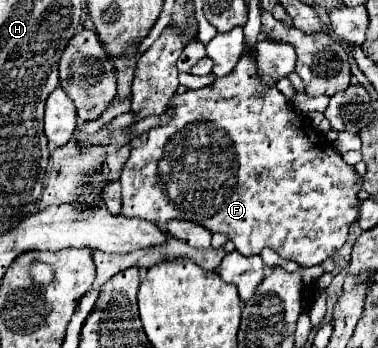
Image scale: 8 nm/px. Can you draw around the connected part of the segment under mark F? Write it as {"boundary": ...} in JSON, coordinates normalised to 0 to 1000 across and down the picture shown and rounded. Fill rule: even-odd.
{"boundary":[[[646,144],[635,178],[624,184],[619,207],[598,224],[571,224],[566,241],[529,253],[529,259],[497,259],[487,270],[466,270],[455,276],[455,293],[466,299],[460,333],[439,362],[413,362],[402,374],[392,374],[386,385],[376,385],[370,397],[354,397],[349,414],[349,443],[339,454],[339,466],[328,471],[323,506],[317,506],[317,534],[323,534],[323,603],[317,621],[333,626],[381,626],[413,649],[434,649],[450,632],[503,632],[519,644],[534,644],[540,655],[550,655],[561,672],[582,667],[598,672],[624,718],[646,736],[661,730],[688,730],[693,713],[720,713],[725,724],[735,724],[746,741],[757,747],[778,747],[794,764],[836,764],[852,759],[862,741],[873,741],[878,730],[889,730],[921,678],[921,655],[926,644],[942,632],[947,621],[947,546],[958,540],[958,506],[937,489],[937,477],[915,471],[905,460],[905,448],[878,425],[878,414],[862,402],[857,385],[836,379],[831,362],[820,362],[815,339],[788,333],[778,316],[767,316],[767,299],[757,287],[757,276],[735,259],[735,253],[693,253],[693,236],[683,236],[683,178],[672,172],[672,144]],[[619,362],[651,362],[646,391],[640,379],[630,391],[619,391]]]}

